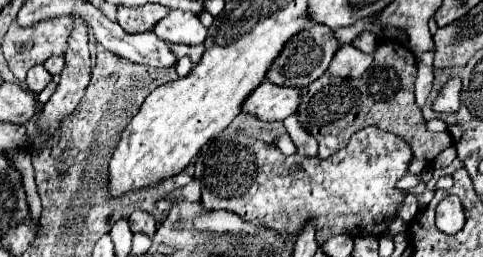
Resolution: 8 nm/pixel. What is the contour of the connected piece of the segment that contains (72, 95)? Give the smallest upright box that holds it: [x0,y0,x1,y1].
[38,18,90,134]

